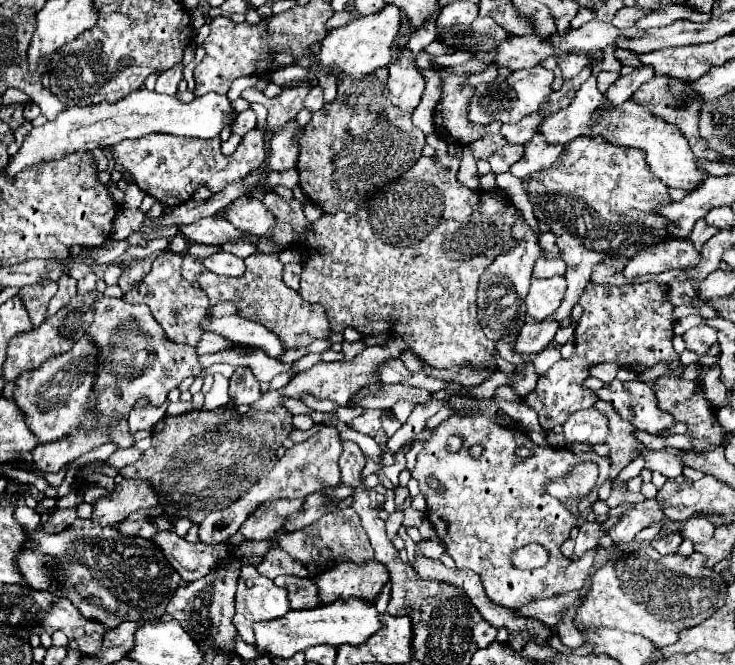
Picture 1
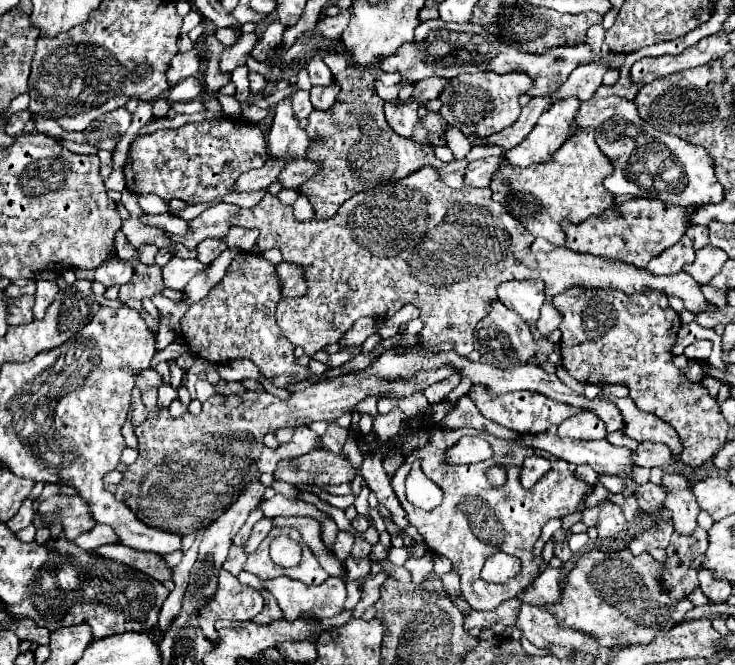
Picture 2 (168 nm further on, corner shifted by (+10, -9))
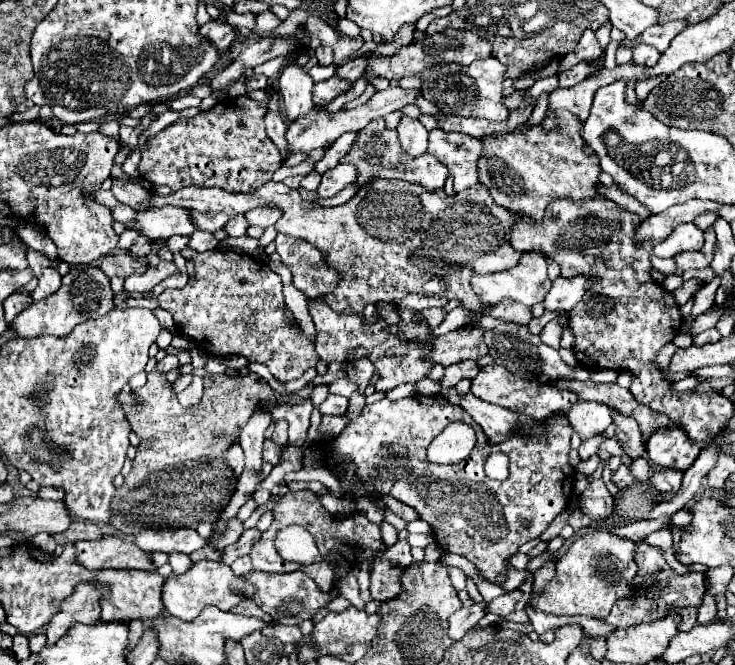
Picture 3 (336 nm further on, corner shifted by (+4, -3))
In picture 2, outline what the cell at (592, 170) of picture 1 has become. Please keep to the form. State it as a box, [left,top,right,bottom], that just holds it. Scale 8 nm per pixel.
[492,130,618,246]

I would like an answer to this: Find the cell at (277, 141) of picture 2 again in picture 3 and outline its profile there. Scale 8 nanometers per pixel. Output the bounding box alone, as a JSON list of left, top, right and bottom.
[278,62,314,122]

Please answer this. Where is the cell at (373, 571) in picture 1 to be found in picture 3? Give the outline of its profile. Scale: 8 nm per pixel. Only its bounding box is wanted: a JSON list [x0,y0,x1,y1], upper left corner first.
[244,570,330,626]

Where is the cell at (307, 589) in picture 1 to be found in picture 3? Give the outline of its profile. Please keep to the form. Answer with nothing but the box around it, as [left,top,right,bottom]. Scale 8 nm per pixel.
[230,600,270,624]

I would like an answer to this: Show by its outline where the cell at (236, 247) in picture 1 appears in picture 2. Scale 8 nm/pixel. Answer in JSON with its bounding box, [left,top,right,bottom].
[226,226,258,252]

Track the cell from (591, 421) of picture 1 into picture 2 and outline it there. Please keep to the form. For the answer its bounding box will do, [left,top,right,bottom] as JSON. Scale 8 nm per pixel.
[558,410,606,440]

